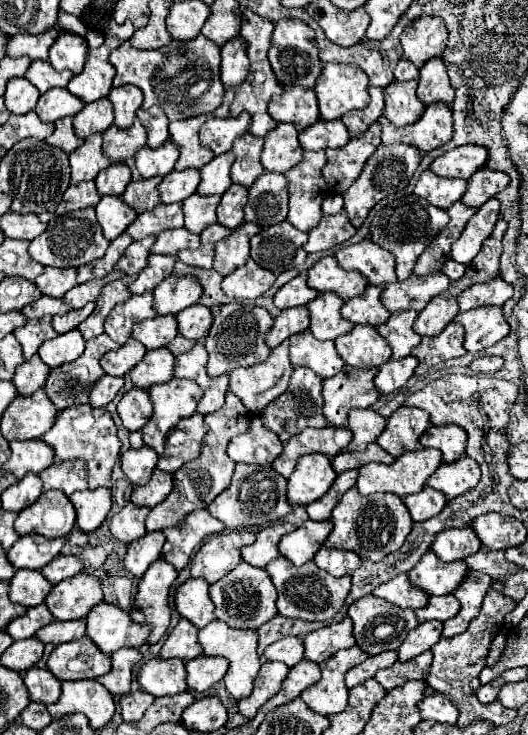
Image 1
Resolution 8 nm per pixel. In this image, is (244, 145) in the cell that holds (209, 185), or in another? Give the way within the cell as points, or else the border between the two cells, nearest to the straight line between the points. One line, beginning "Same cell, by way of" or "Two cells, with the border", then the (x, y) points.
Two cells, with the border (232, 151), (233, 154), (236, 156), (235, 163), (233, 164), (233, 167), (230, 171), (231, 180), (234, 183)

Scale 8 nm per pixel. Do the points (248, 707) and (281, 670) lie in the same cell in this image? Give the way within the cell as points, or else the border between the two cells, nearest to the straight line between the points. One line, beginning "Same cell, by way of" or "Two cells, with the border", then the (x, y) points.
Same cell, by way of (264, 687)

